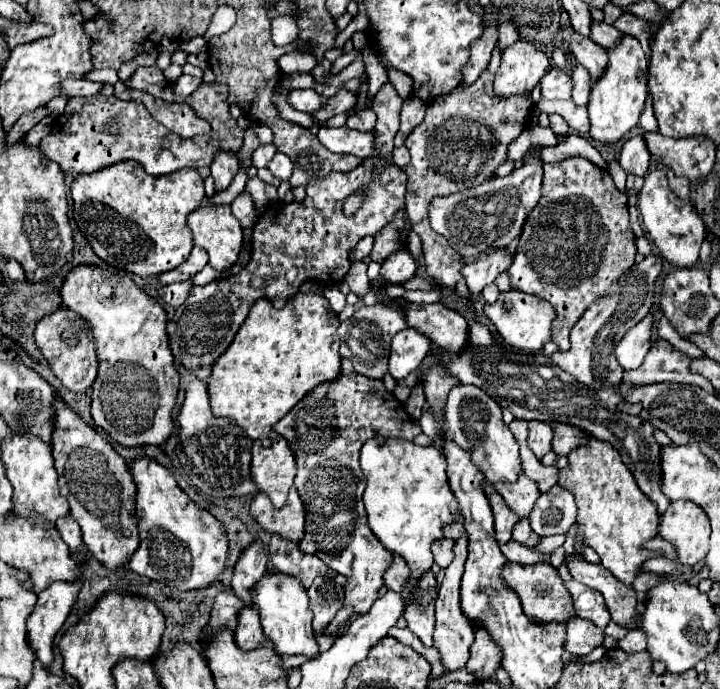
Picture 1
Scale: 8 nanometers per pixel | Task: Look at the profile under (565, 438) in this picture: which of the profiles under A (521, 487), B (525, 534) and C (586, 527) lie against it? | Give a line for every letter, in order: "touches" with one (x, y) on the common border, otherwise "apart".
A: apart
B: apart
C: touches (578, 445)

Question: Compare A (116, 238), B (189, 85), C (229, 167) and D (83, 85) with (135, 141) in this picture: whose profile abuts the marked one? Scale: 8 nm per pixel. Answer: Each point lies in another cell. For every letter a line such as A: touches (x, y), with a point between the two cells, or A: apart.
A: touches (140, 166)
B: touches (187, 94)
C: touches (221, 150)
D: touches (85, 96)

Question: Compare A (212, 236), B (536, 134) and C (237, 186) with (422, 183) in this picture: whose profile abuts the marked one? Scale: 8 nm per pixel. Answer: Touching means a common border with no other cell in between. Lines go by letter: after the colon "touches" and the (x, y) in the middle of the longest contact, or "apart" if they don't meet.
A: apart
B: touches (514, 140)
C: apart

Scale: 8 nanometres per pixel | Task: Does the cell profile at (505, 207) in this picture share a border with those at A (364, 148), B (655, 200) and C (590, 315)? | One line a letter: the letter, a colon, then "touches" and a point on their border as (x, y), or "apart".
A: apart
B: apart
C: apart

